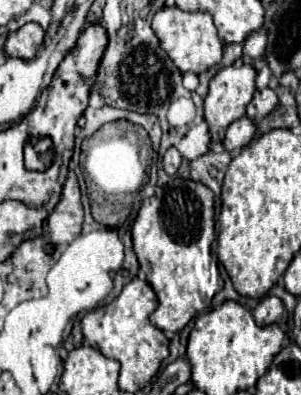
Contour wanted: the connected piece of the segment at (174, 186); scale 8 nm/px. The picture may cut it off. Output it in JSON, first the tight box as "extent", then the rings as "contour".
{"extent":[132,178,224,332],"contour":[[[172,178],[162,198],[144,198],[140,212],[132,224],[132,244],[136,258],[140,262],[140,270],[146,274],[148,284],[154,288],[158,296],[158,308],[150,316],[150,322],[160,330],[180,332],[198,312],[208,308],[216,292],[222,290],[224,280],[220,277],[218,261],[212,252],[212,244],[215,241],[214,220],[214,192],[190,178]]]}

